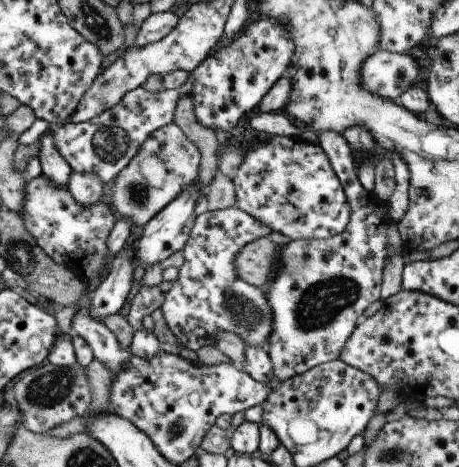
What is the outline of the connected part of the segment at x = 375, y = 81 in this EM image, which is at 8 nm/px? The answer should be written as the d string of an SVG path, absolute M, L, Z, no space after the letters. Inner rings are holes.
M386 50L374 52L361 65L361 86L370 93L397 100L412 85L420 84L418 57Z

